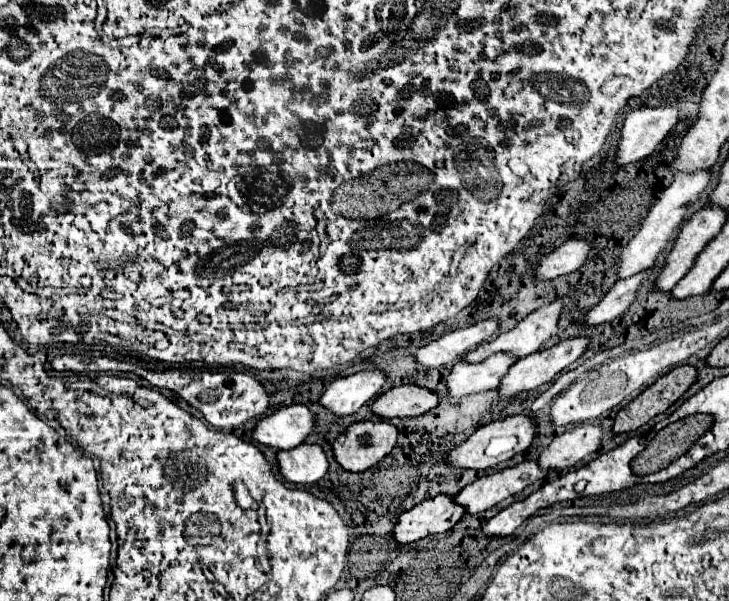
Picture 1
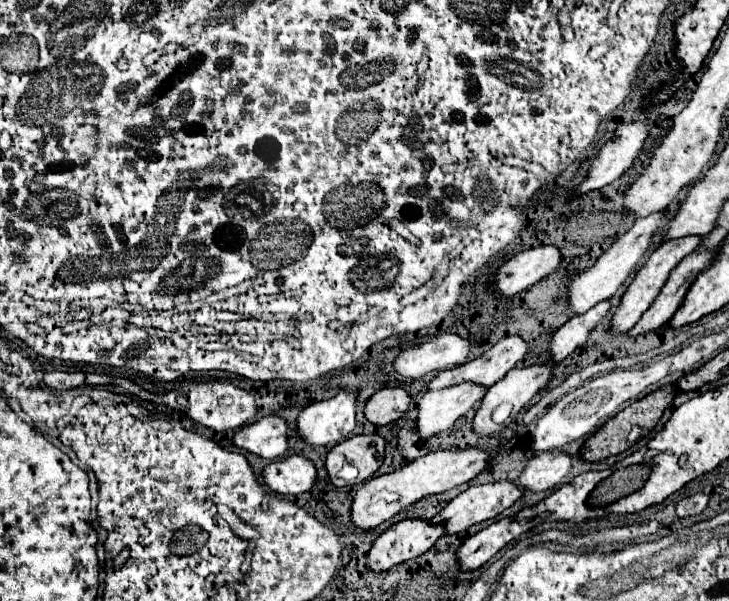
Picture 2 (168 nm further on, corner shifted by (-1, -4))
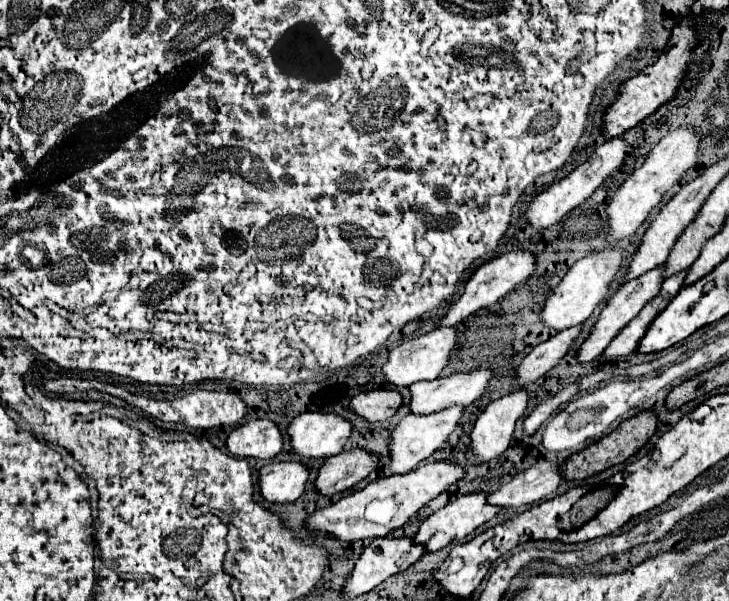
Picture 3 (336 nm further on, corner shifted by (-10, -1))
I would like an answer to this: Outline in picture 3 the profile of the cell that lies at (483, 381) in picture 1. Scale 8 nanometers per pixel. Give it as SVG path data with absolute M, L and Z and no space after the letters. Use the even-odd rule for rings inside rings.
M450 406L426 416L408 414L404 420L400 420L390 436L390 456L392 456L392 472L394 474L406 474L416 468L416 464L424 458L428 458L432 452L436 452L444 440L450 436L454 426L458 426L458 418L464 414L466 406Z

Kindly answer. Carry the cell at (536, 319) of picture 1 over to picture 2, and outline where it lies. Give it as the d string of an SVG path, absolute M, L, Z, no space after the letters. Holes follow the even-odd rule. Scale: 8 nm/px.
M517 335L505 337L481 357L467 361L465 365L441 371L437 377L431 379L427 391L435 391L459 383L475 383L489 389L497 381L501 381L505 373L511 371L519 359L525 357L525 353L527 353L527 343L521 337Z

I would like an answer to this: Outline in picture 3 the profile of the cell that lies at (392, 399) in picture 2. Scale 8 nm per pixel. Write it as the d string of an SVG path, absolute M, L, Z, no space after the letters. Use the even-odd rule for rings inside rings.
M370 390L356 394L350 402L350 408L354 408L354 412L368 422L384 422L390 420L402 404L404 398L396 390Z

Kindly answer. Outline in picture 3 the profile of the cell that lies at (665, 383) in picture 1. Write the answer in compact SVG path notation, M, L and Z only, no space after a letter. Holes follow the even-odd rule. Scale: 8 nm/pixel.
M644 410L644 412L640 412L640 414L636 414L636 416L628 418L628 420L624 420L624 422L622 422L614 432L610 432L608 436L604 436L604 438L600 438L598 442L590 444L590 446L584 448L582 452L570 456L570 458L562 464L562 474L564 474L564 478L566 478L566 480L582 480L582 478L588 478L588 476L592 476L592 474L598 474L598 472L606 470L606 468L610 468L610 466L614 466L614 464L626 462L632 454L636 454L636 452L654 436L654 432L656 432L656 422L658 422L658 418L656 418L656 414L654 414L652 410Z

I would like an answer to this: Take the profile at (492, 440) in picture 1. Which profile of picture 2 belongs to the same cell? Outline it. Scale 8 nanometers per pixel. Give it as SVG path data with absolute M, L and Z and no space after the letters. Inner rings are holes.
M457 449L457 451L435 451L427 453L413 463L407 463L405 467L381 475L381 477L371 477L361 483L359 491L353 497L351 503L351 523L361 529L361 531L371 531L379 527L381 523L393 519L401 509L417 503L419 499L433 495L433 493L443 493L449 491L451 487L457 487L461 483L471 481L477 477L487 465L493 455L481 451L481 449Z

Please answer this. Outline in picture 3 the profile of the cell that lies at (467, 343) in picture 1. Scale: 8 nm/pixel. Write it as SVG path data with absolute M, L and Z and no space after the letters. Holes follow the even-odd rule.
M436 328L420 338L414 338L410 342L404 342L400 346L396 346L390 356L388 362L382 368L382 374L386 378L386 382L396 384L396 386L410 386L414 382L422 382L422 380L432 380L438 378L442 374L442 370L446 368L450 354L456 350L456 340L458 338L458 330L456 328Z

